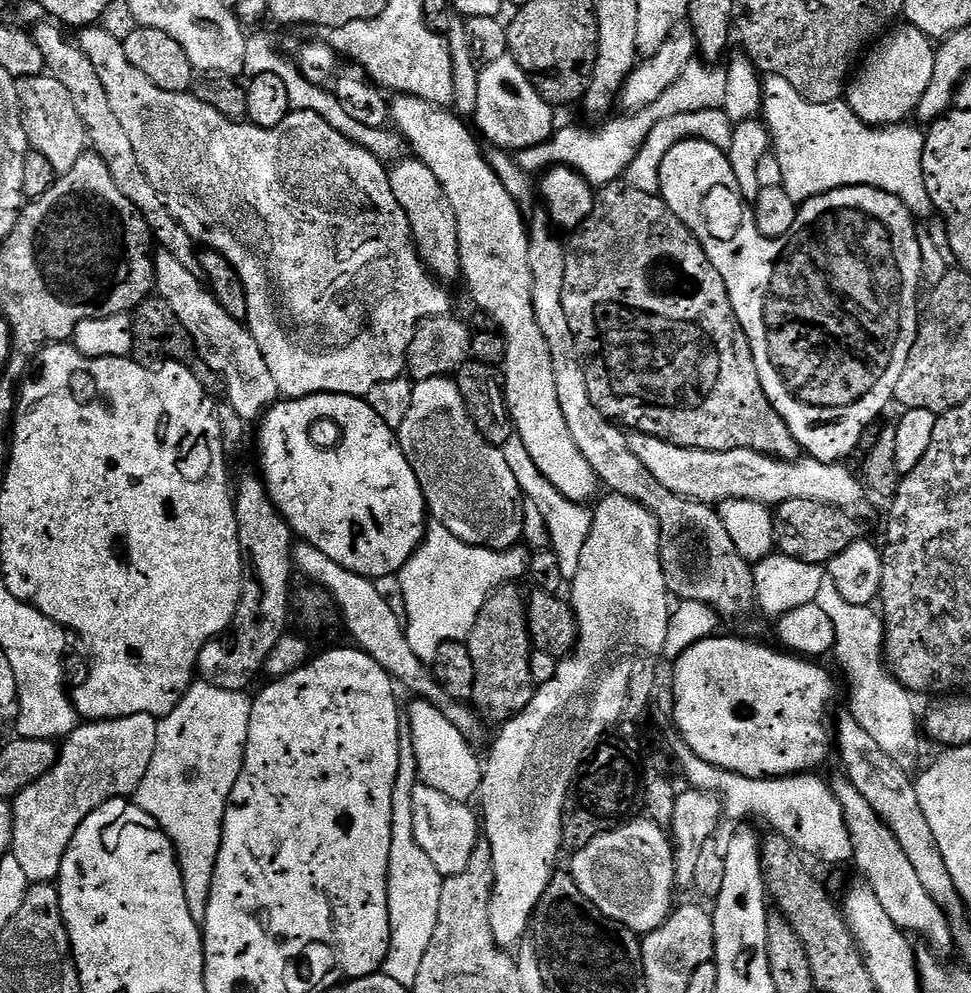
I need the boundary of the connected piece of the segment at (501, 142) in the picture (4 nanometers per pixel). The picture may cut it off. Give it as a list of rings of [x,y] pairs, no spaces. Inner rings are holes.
[[[505,58],[480,68],[474,121],[478,132],[480,127],[479,135],[484,135],[492,146],[500,150],[519,150],[546,142],[554,131],[552,112],[553,105],[537,94],[531,80],[524,75],[515,60]]]

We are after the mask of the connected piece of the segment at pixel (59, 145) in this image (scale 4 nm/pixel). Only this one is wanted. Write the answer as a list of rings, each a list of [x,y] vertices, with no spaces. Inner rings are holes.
[[[49,74],[21,76],[16,81],[16,89],[29,145],[48,159],[57,174],[74,170],[74,162],[84,156],[89,141],[69,90]]]

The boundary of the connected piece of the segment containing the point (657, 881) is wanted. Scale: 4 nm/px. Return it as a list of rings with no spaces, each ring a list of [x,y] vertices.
[[[647,818],[634,820],[625,822],[610,832],[604,832],[591,840],[580,852],[575,853],[571,857],[570,874],[576,879],[582,894],[586,894],[586,898],[590,898],[590,902],[594,902],[594,906],[598,906],[604,916],[617,920],[619,924],[625,924],[637,934],[647,934],[664,923],[673,911],[672,895],[678,891],[676,857],[673,841],[661,825]]]

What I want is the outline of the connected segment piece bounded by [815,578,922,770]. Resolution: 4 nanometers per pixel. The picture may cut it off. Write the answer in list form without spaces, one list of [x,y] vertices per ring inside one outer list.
[[[825,578],[822,582],[815,604],[822,606],[822,610],[826,610],[826,615],[830,618],[830,622],[834,622],[836,634],[834,656],[840,659],[840,664],[844,667],[845,674],[848,675],[848,688],[852,691],[850,715],[859,722],[862,730],[866,730],[866,734],[870,734],[870,738],[874,738],[874,742],[878,742],[878,746],[882,746],[883,752],[889,758],[894,758],[894,762],[898,762],[900,768],[912,770],[916,759],[920,756],[922,732],[918,727],[918,712],[916,716],[916,708],[912,705],[913,693],[909,692],[907,688],[903,688],[896,680],[884,659],[883,619],[877,613],[875,616],[871,607],[863,608],[854,606],[854,602],[846,602],[846,598],[842,598],[842,594],[838,594],[838,586],[834,586],[834,582],[830,578]]]

